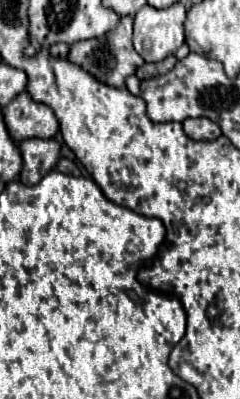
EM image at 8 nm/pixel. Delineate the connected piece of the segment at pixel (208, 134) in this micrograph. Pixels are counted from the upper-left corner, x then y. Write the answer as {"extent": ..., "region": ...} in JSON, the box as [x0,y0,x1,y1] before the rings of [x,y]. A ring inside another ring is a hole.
{"extent":[183,118,221,140],"region":[[[187,118],[183,130],[193,140],[215,140],[221,136],[221,128],[209,118]]]}

